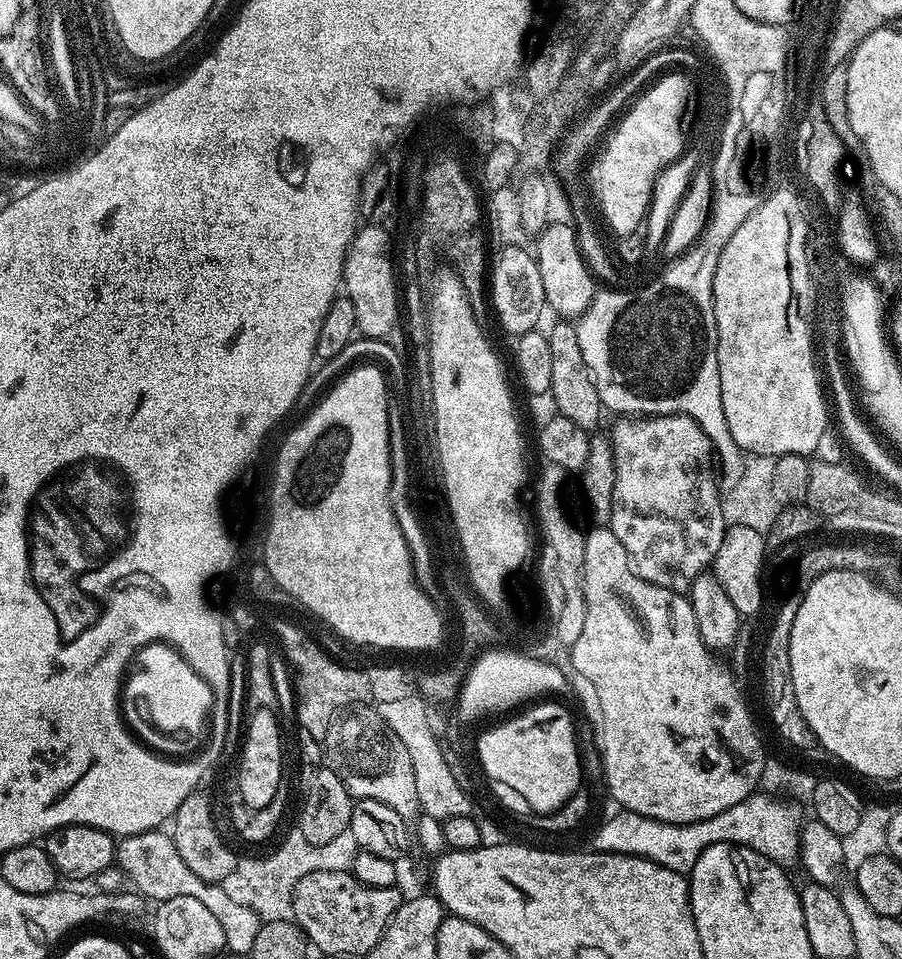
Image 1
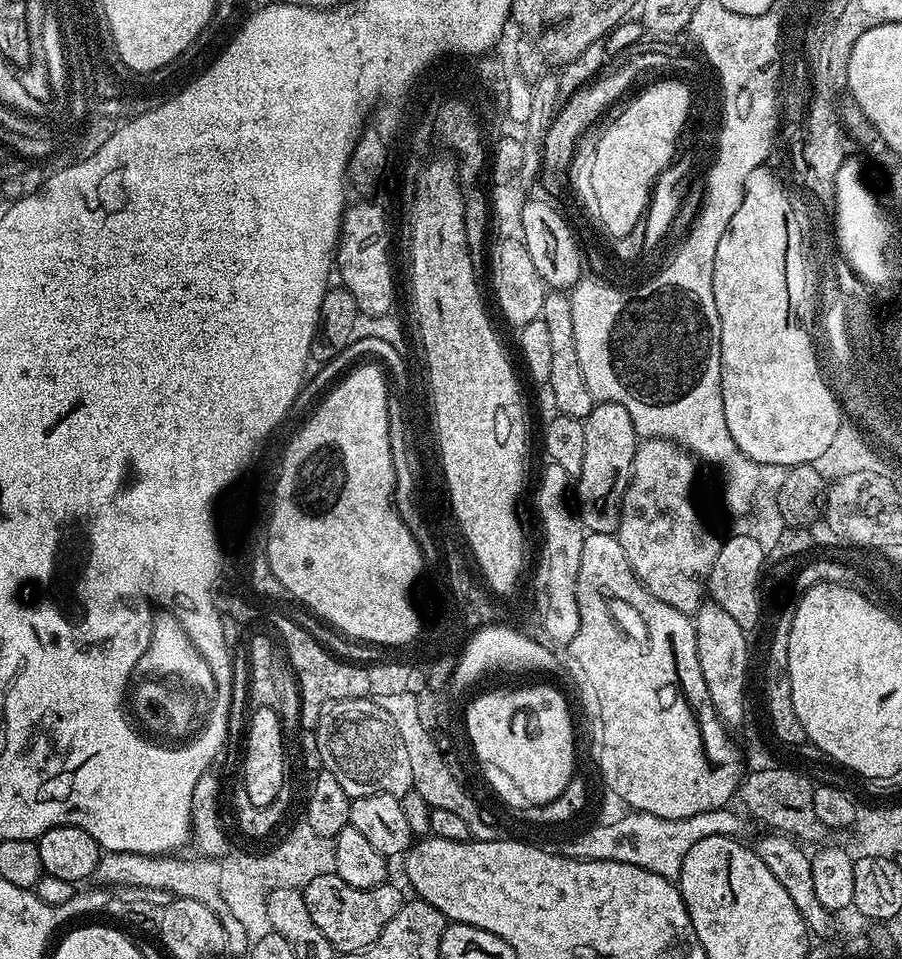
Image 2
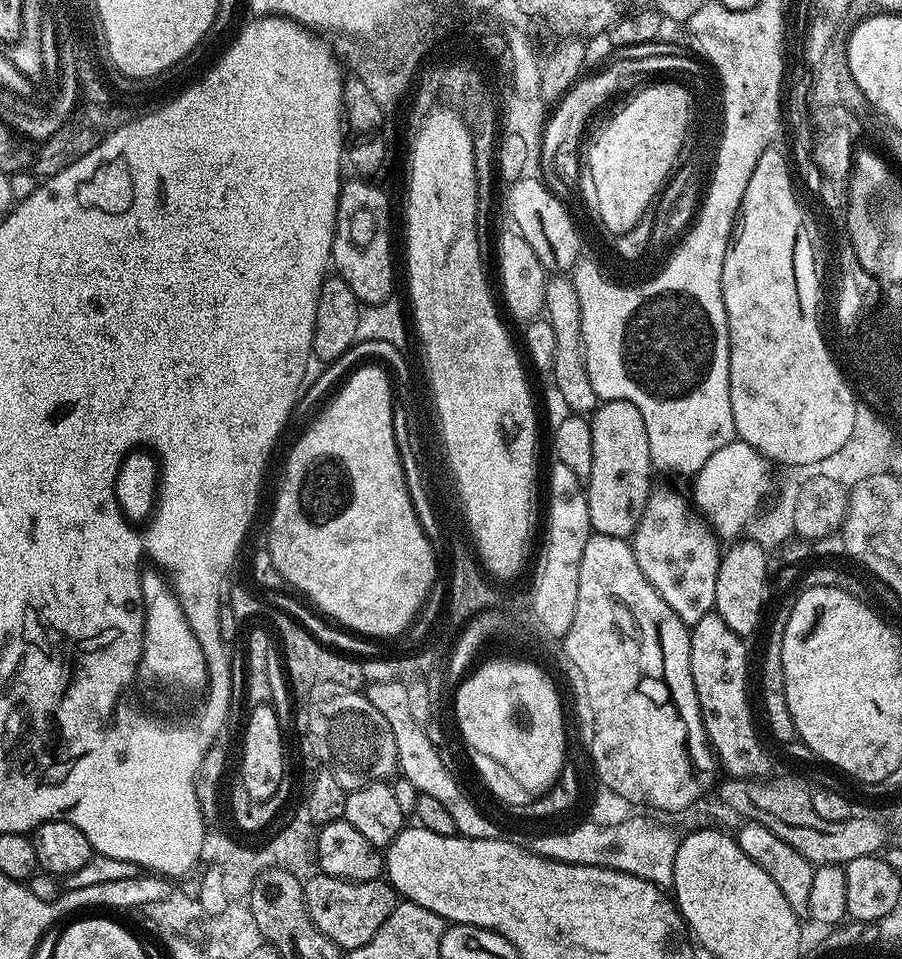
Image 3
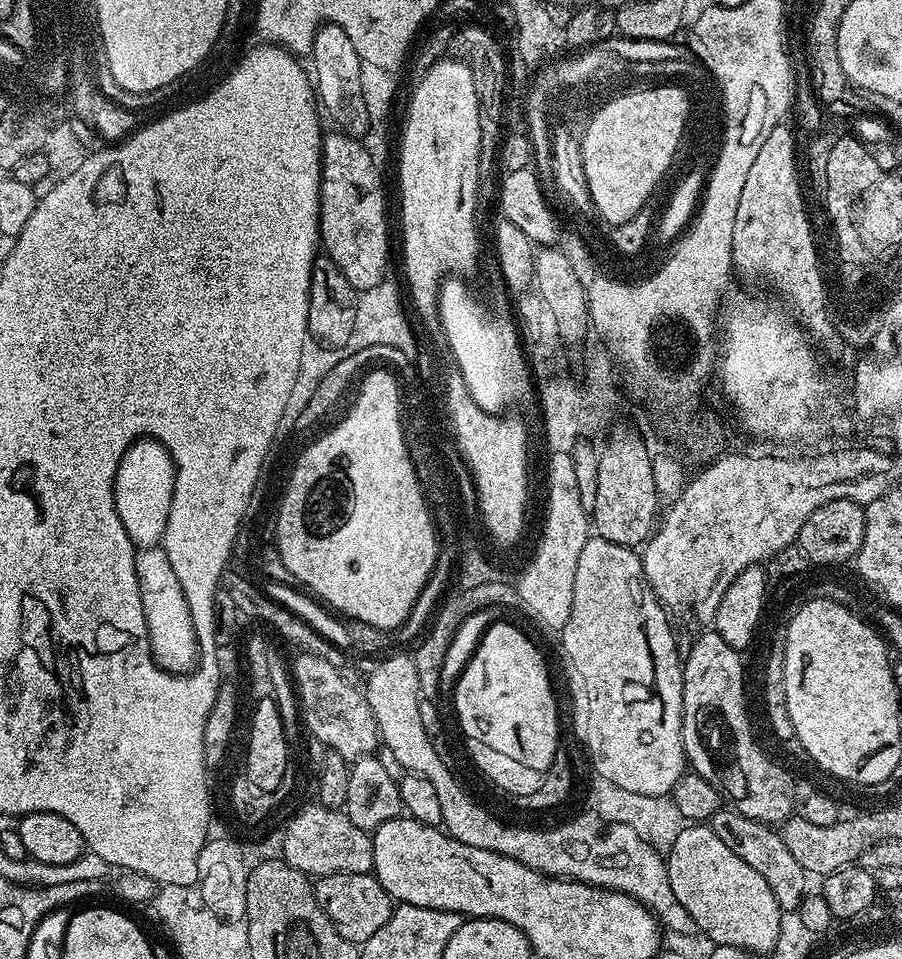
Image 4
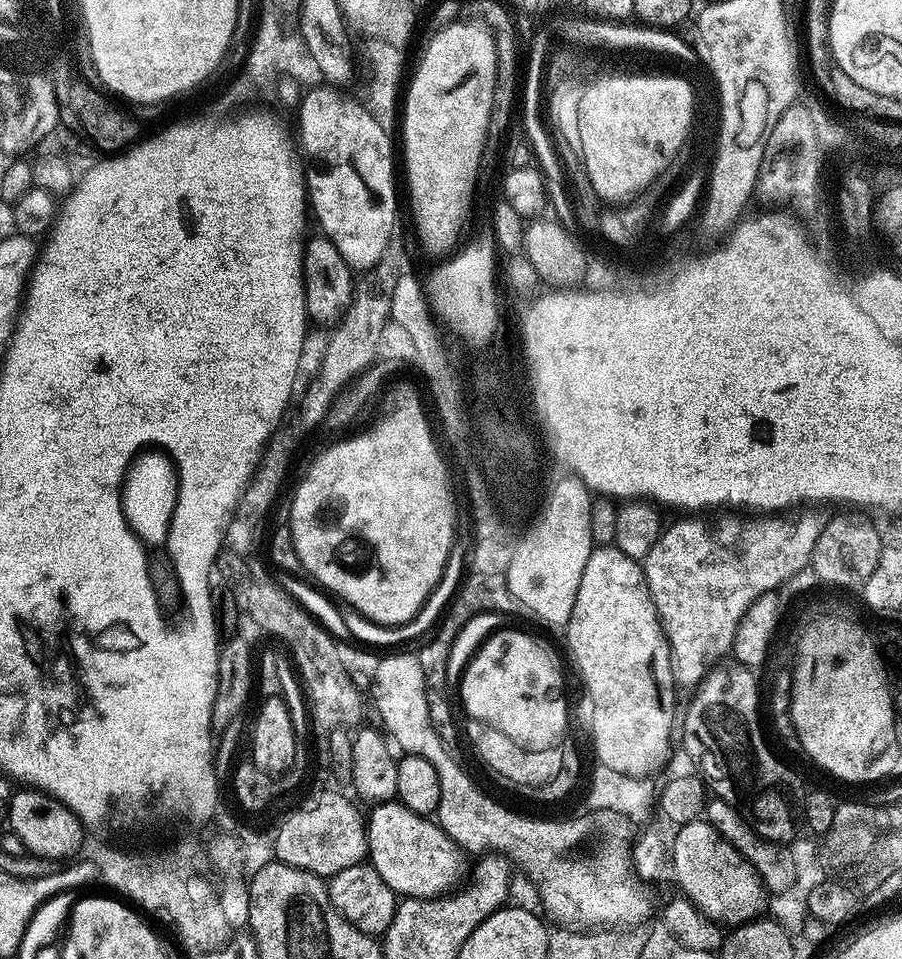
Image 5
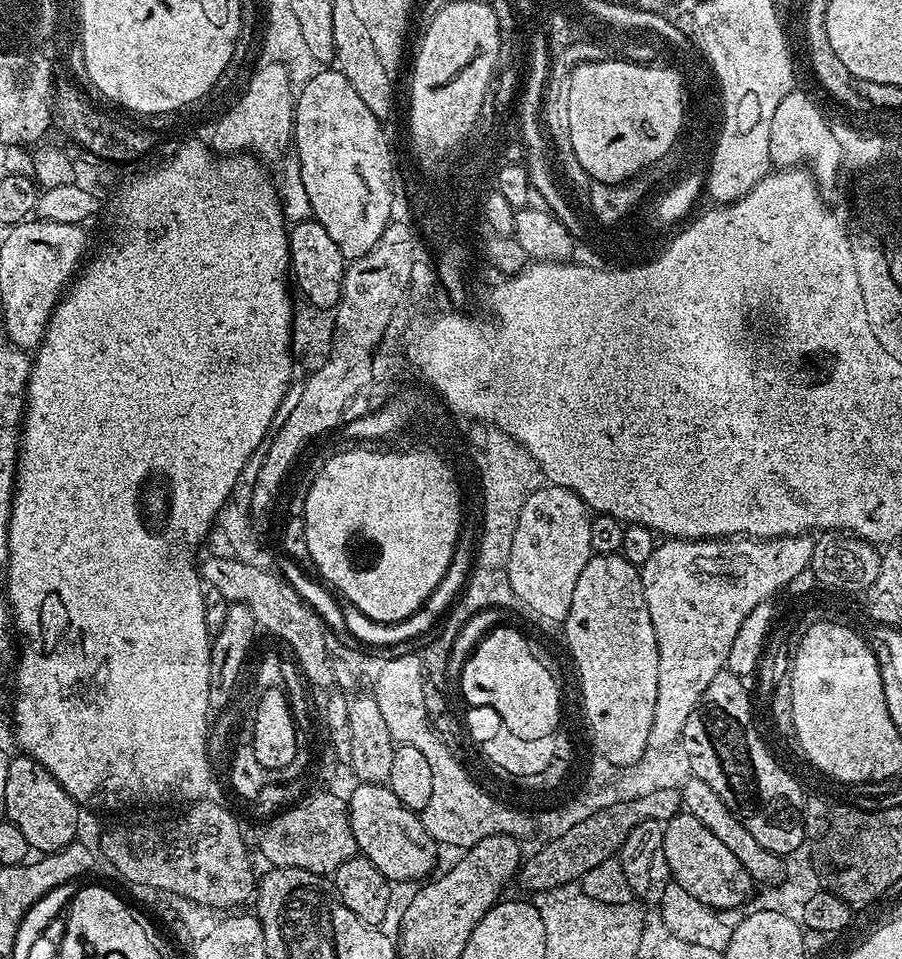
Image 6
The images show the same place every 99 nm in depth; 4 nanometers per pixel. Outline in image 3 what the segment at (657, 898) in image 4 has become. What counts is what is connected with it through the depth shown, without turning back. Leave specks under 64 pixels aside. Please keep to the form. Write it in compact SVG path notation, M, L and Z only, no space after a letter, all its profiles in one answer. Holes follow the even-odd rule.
M369 683L366 695L370 702L374 702L382 718L390 722L390 730L394 730L394 746L398 746L399 775L409 779L419 794L430 794L430 798L442 802L442 806L446 806L446 810L450 813L450 818L454 818L454 826L459 835L488 840L488 834L492 833L492 828L476 815L475 808L472 808L468 800L457 792L456 785L452 783L452 777L445 772L443 765L436 759L435 752L432 752L427 740L421 736L420 729L413 724L412 716L409 716L408 700L405 699L402 691L395 686L386 686L384 683ZM631 818L618 826L602 826L598 822L587 822L569 832L548 832L548 839L539 840L538 853L547 860L561 860L567 864L585 864L634 874L646 882L665 890L671 889L674 878L674 858L677 837L672 837L664 828L655 828L644 820Z

